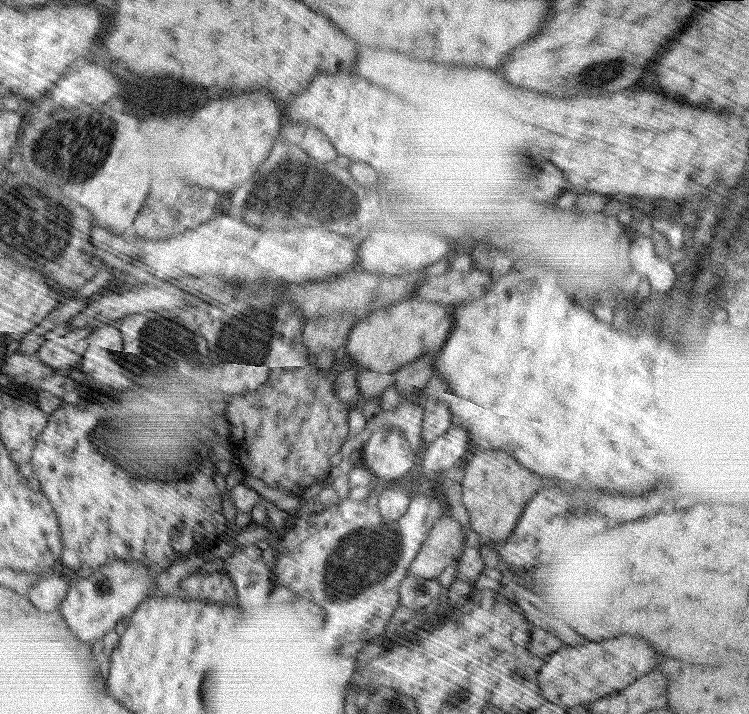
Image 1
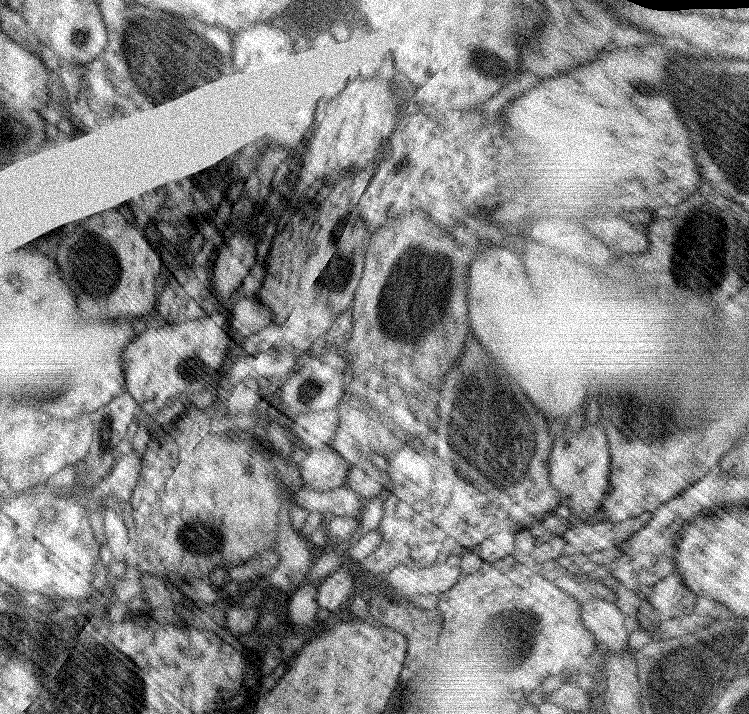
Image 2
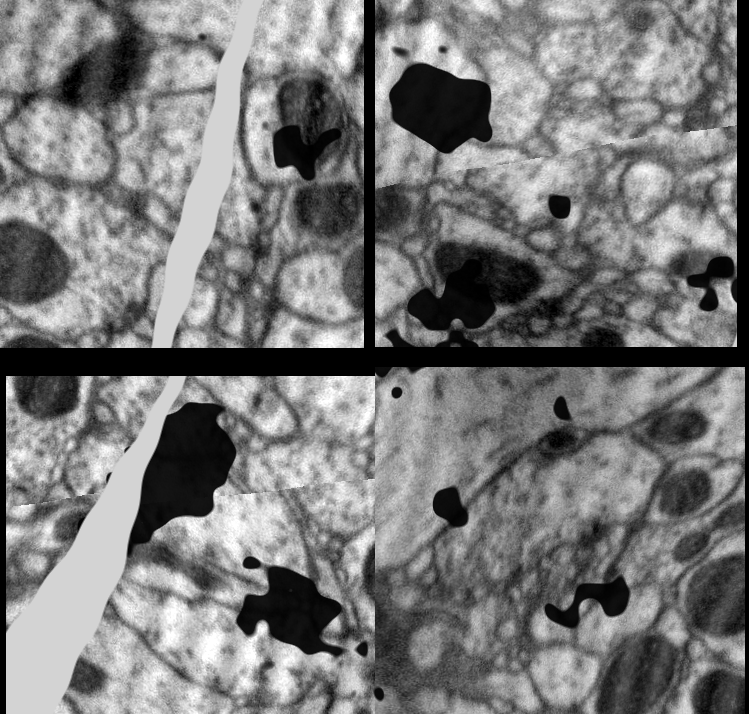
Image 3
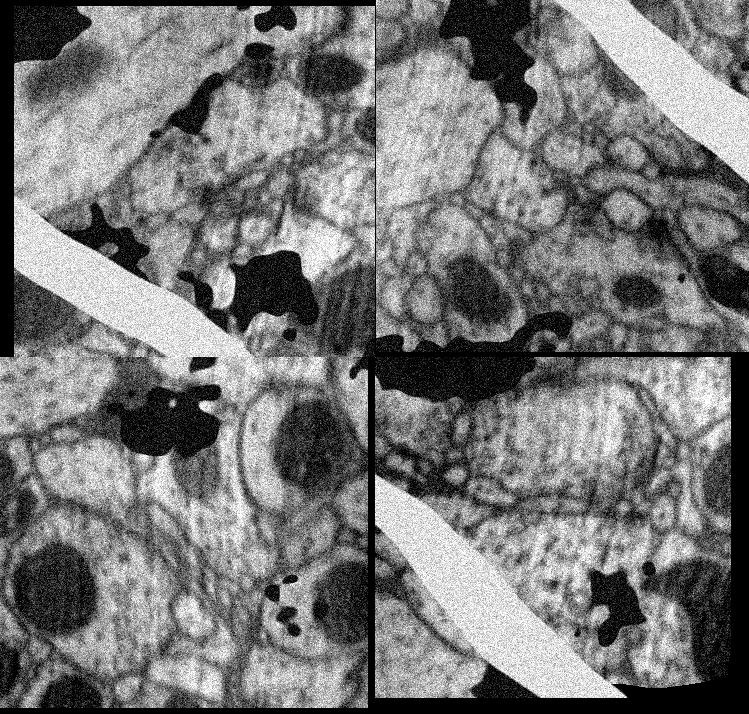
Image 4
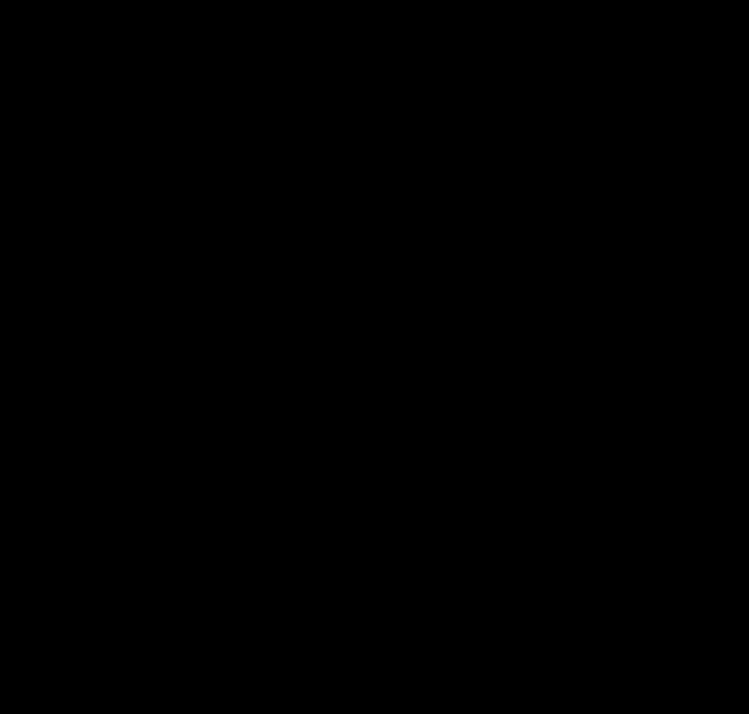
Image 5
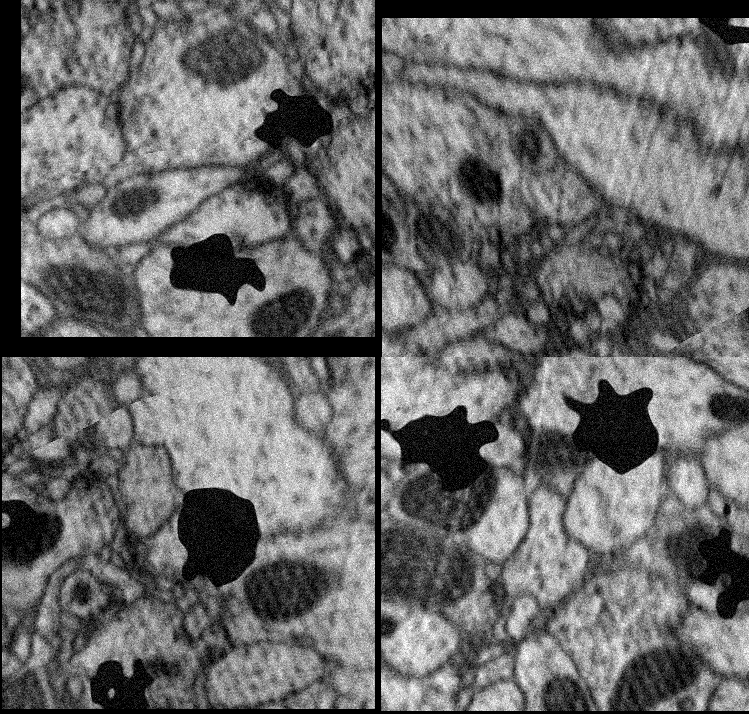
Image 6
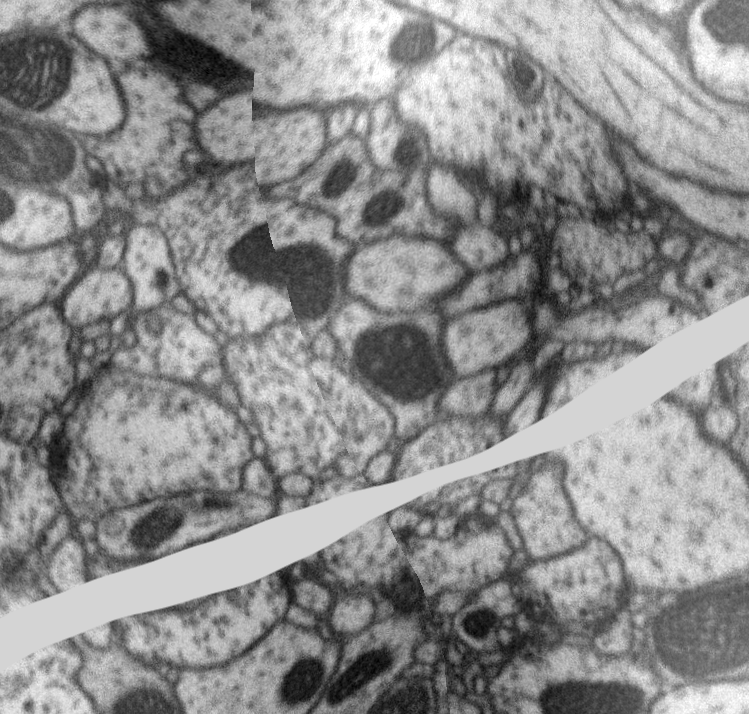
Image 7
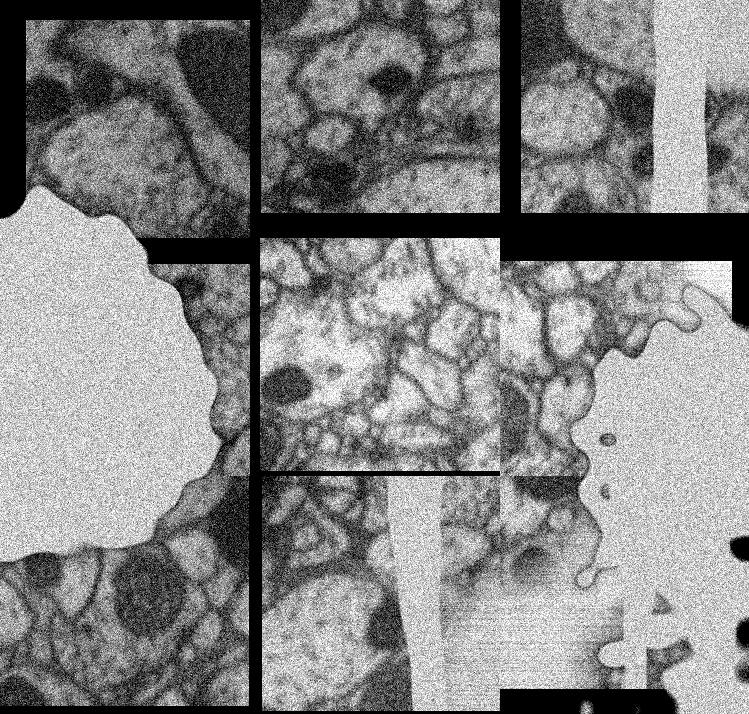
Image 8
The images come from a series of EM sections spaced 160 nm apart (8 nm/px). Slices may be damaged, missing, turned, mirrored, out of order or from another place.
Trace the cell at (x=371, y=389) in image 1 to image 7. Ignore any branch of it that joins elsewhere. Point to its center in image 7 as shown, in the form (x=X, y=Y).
(x=473, y=396)

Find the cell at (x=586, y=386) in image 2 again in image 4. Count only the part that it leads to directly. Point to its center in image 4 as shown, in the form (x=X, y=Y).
(x=306, y=248)

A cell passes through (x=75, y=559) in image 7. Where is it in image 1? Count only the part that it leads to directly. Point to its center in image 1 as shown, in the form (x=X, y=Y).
(x=47, y=596)

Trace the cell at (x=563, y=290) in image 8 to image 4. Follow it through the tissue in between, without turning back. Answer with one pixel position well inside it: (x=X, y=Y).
(x=255, y=228)

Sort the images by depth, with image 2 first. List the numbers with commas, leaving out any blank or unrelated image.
2, 8, 4, 3, 7, 6, 1

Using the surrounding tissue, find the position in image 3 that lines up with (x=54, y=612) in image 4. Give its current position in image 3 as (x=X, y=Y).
(x=711, y=606)

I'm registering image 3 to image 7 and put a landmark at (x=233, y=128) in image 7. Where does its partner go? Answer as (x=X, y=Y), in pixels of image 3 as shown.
(x=106, y=147)

